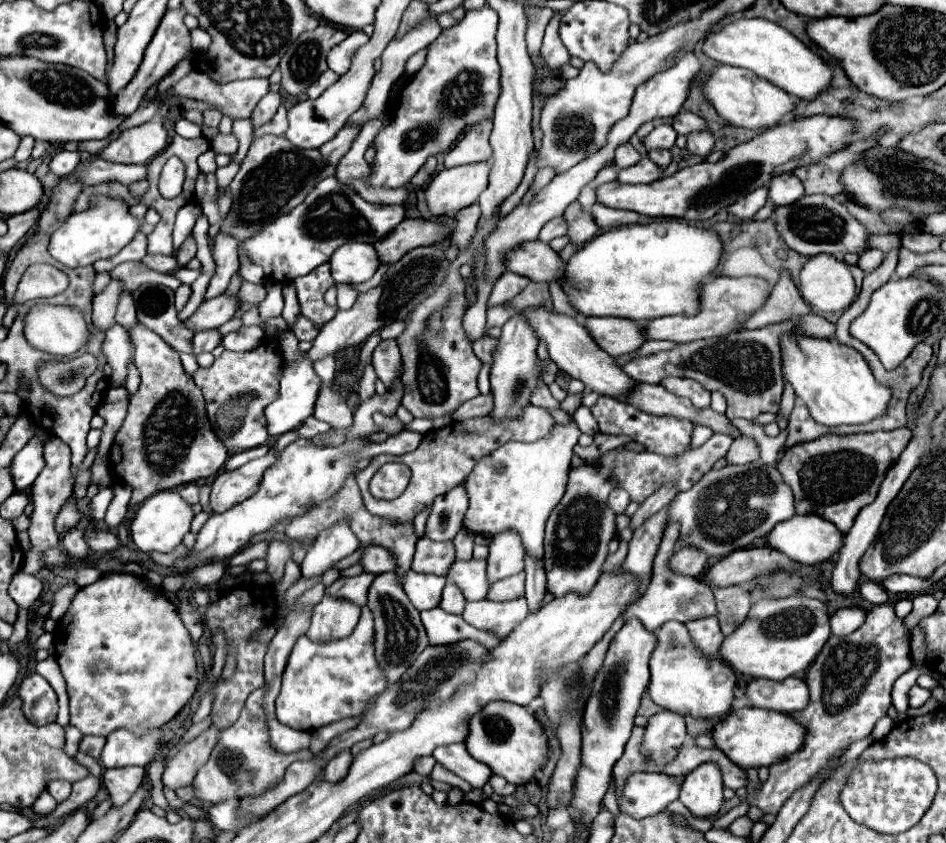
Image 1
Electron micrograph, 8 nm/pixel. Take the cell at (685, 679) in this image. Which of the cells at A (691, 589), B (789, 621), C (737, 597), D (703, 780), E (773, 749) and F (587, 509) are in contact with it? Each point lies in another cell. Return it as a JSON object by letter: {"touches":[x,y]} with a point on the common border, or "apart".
{"A":{"touches":[670,620]},"B":{"touches":[729,665]},"C":"apart","D":"apart","E":{"touches":[726,715]},"F":"apart"}

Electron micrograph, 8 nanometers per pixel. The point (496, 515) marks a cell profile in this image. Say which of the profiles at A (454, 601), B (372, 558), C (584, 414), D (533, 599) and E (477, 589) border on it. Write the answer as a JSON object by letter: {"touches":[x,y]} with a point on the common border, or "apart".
{"A":"apart","B":"apart","C":{"touches":[575,423]},"D":{"touches":[532,557]},"E":"apart"}

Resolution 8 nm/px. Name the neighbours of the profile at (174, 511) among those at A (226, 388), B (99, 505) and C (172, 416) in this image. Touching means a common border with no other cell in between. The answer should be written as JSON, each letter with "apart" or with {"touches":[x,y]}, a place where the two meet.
{"A":"apart","B":"apart","C":{"touches":[157,492]}}

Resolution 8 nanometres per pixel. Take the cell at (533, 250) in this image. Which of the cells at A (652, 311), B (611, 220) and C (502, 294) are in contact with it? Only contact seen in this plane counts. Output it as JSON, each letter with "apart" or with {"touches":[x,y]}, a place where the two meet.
{"A":{"touches":[563,272]},"B":"apart","C":{"touches":[518,274]}}

